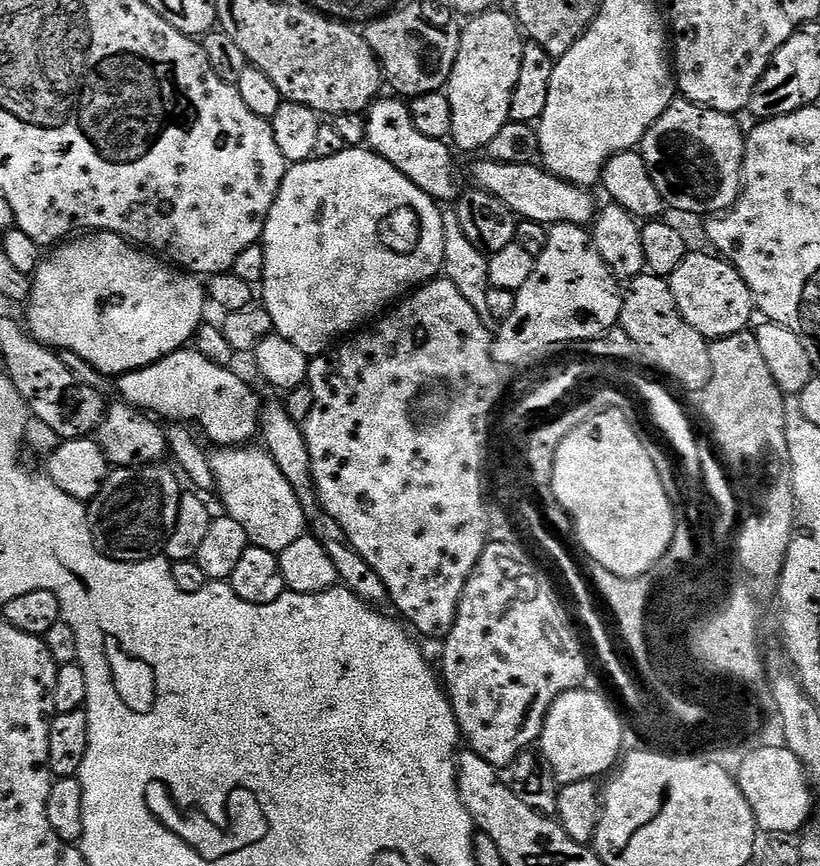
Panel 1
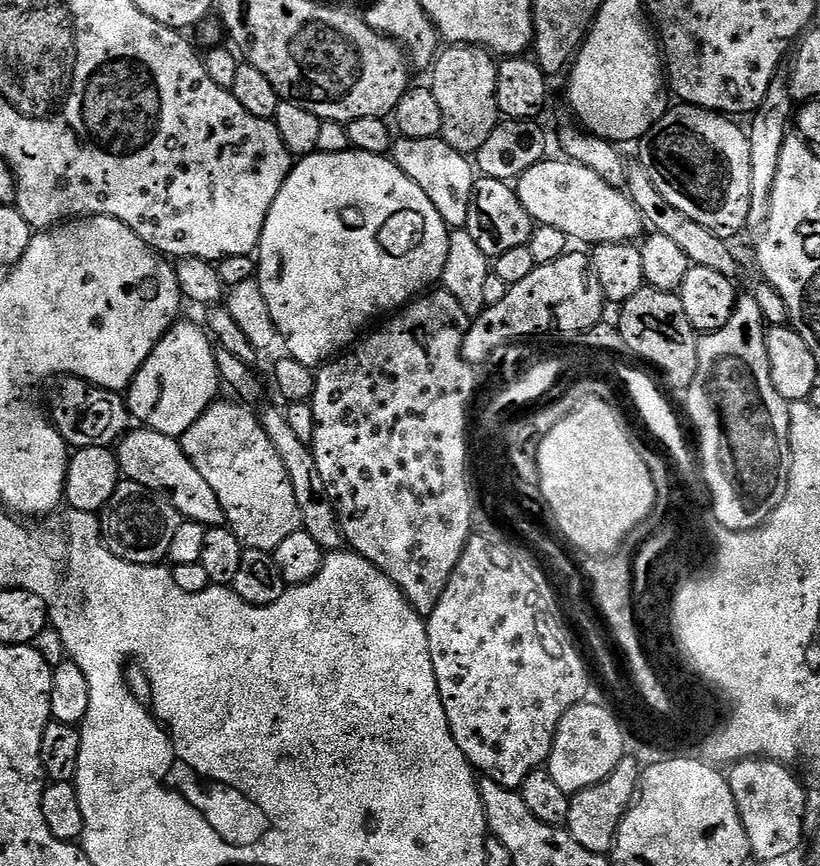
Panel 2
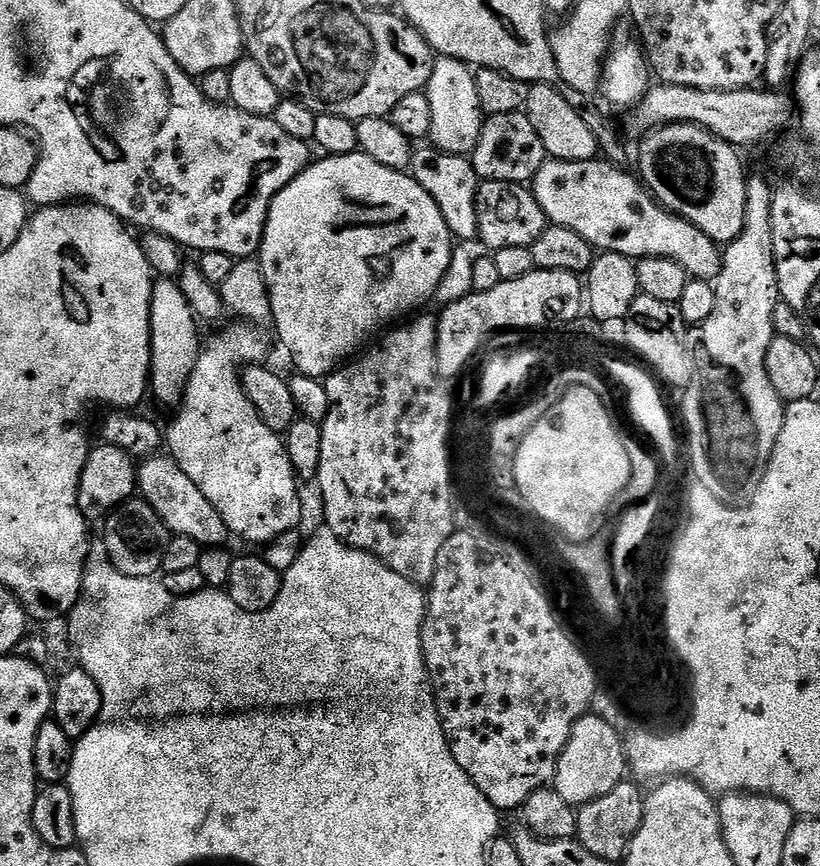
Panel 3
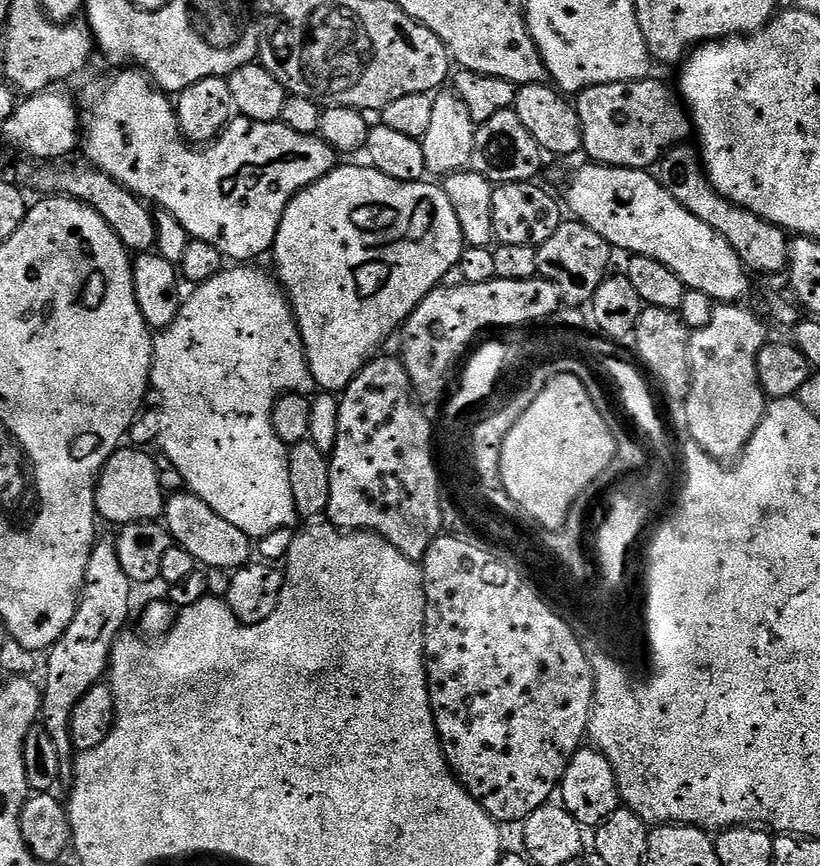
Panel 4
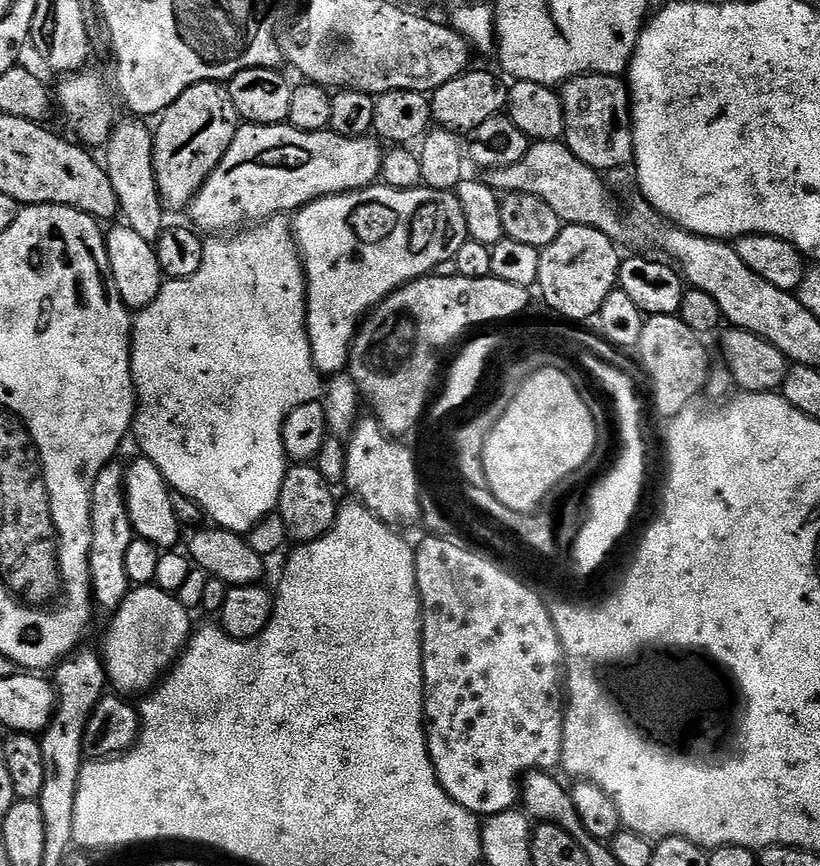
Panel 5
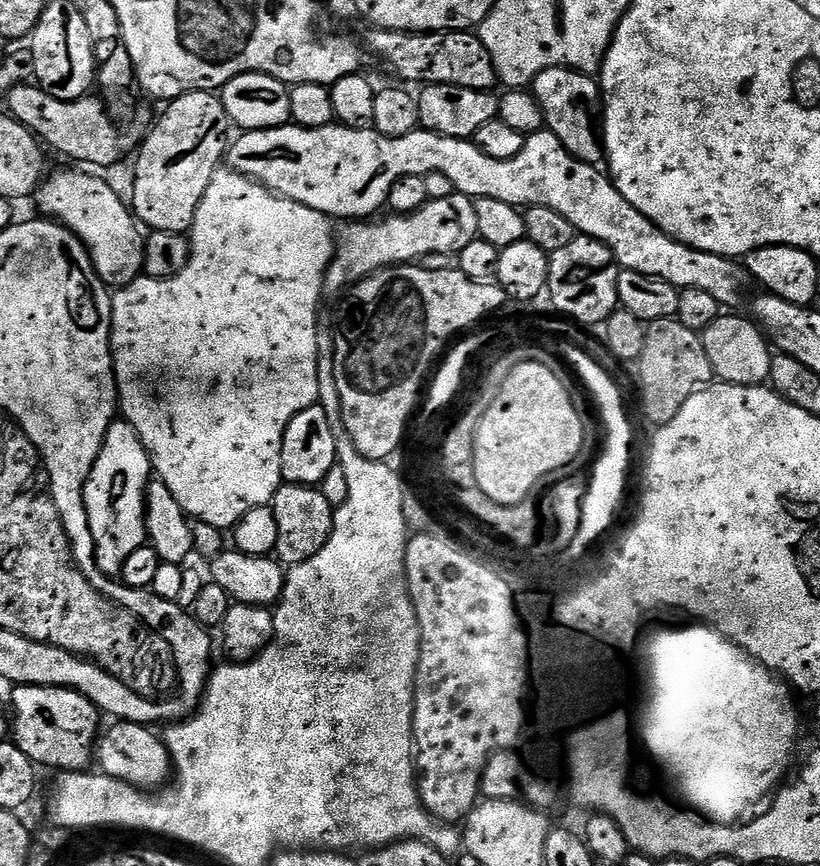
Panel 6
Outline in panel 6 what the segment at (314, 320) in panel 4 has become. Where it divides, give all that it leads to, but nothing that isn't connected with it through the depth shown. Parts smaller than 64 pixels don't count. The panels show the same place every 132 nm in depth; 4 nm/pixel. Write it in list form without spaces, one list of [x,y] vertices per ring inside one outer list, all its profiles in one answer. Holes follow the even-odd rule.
[[[453,191],[452,195],[446,198],[429,200],[417,212],[388,214],[385,220],[380,219],[376,218],[371,222],[348,222],[343,225],[344,229],[339,229],[336,252],[332,255],[332,261],[324,279],[324,287],[329,293],[340,291],[343,293],[345,290],[351,289],[352,285],[357,284],[359,280],[373,276],[374,273],[381,272],[384,268],[418,262],[424,255],[460,253],[462,250],[466,250],[466,246],[470,246],[470,242],[474,242],[480,235],[476,200],[457,191]]]

